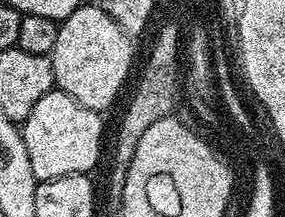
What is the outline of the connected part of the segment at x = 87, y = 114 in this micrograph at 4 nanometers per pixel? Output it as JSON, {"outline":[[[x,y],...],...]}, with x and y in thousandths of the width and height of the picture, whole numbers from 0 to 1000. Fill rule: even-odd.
{"outline":[[[200,406],[133,456],[119,512],[105,512],[105,530],[77,562],[77,608],[91,714],[105,714],[105,788],[119,788],[130,839],[263,797],[319,802],[323,774],[351,742],[351,664],[372,650],[330,512],[288,493],[288,475]]]}

